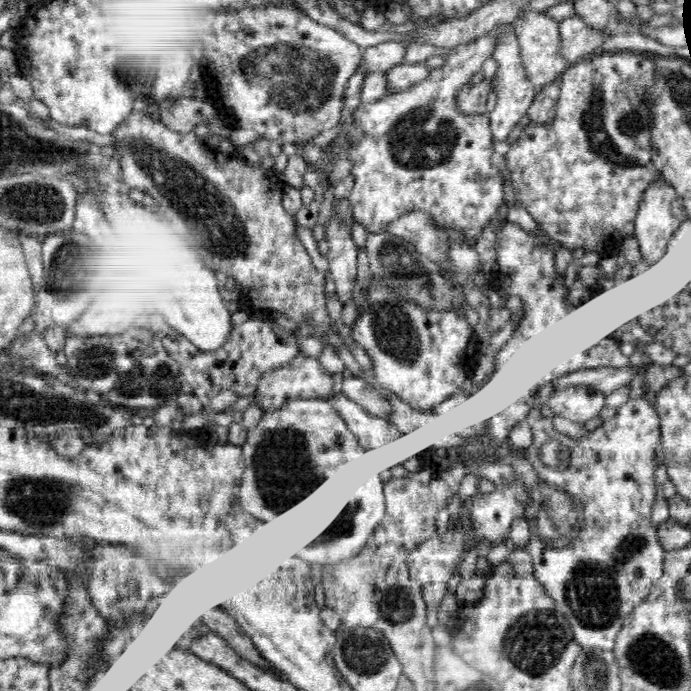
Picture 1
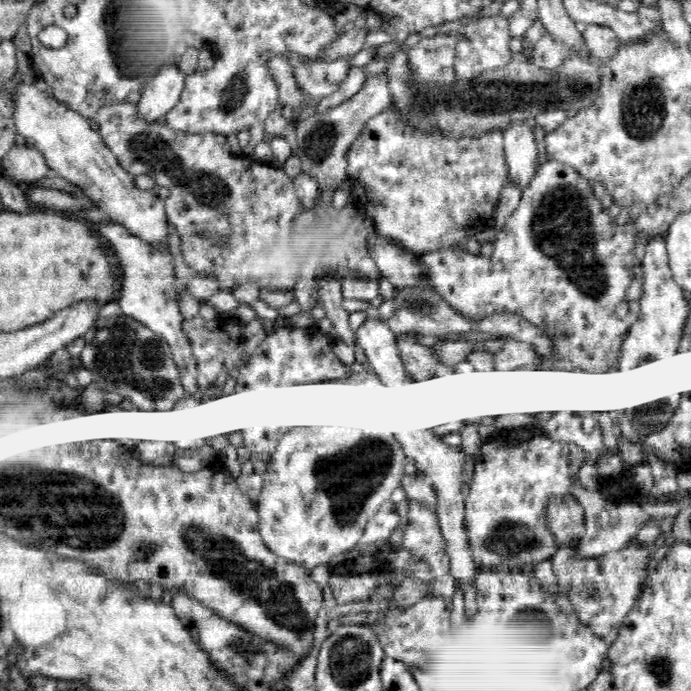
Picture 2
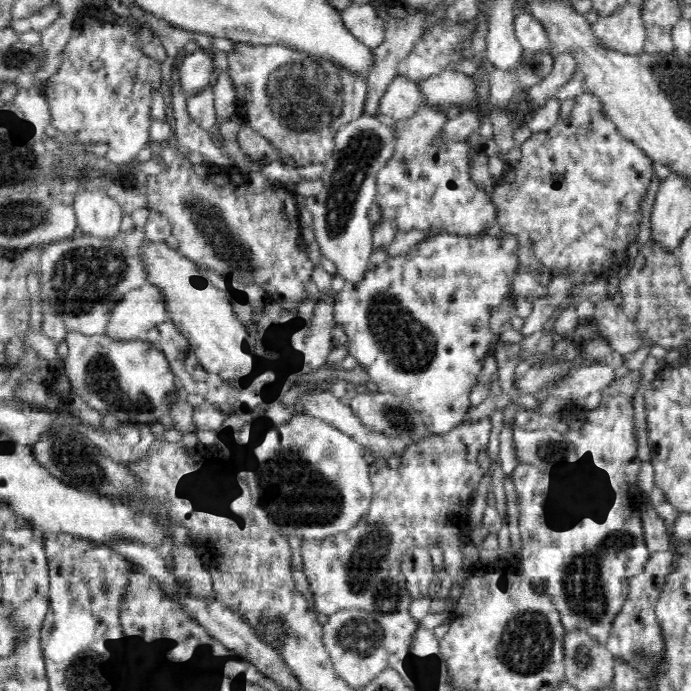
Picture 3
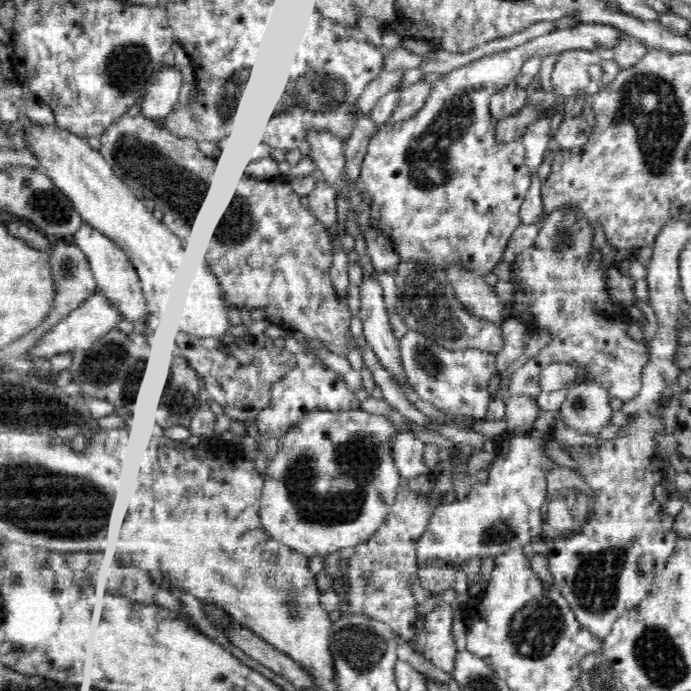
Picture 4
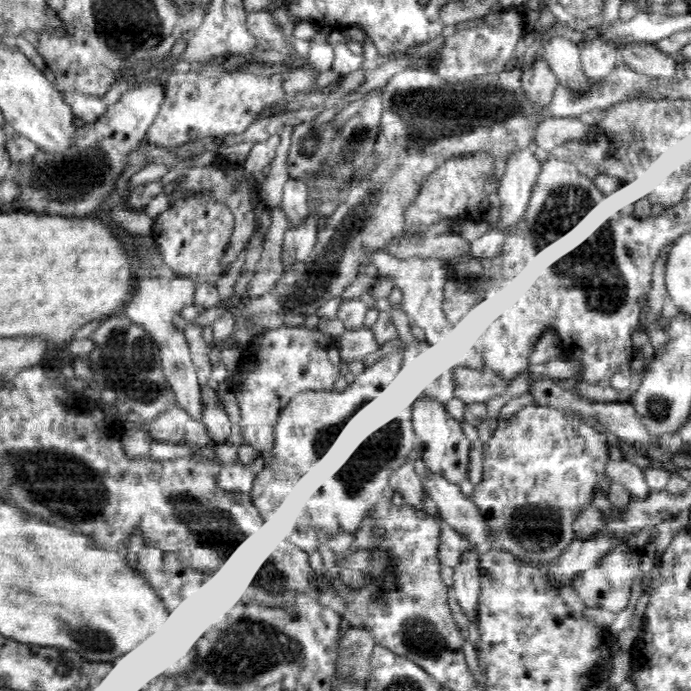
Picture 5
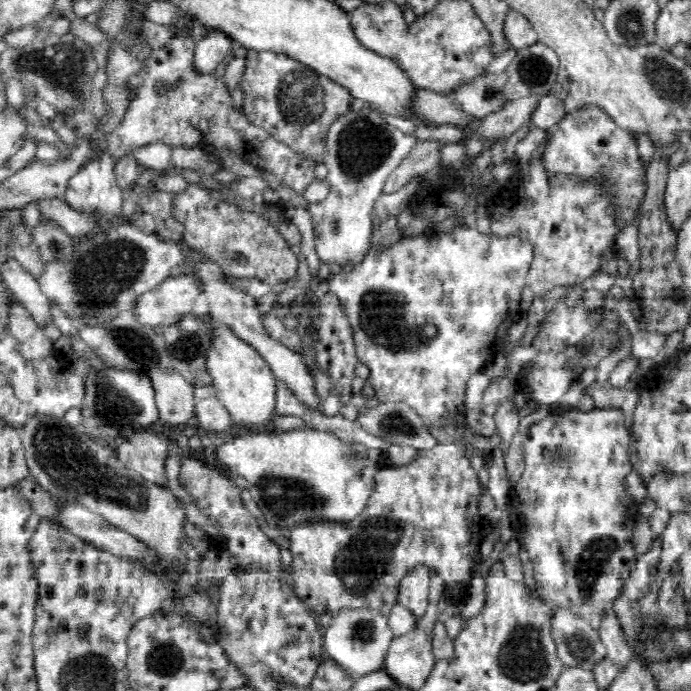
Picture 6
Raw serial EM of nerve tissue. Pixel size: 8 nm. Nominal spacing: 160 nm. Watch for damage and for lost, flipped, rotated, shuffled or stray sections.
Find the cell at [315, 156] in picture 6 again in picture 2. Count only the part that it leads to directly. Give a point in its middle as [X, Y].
[249, 20]

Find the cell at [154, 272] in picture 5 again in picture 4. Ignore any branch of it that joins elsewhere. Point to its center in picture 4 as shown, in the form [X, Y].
[117, 278]

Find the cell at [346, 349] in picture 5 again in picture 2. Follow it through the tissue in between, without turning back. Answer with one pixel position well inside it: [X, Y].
[444, 465]

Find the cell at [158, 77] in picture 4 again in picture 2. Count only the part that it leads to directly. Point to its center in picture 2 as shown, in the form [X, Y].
[162, 93]

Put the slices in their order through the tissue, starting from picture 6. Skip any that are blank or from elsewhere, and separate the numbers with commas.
6, 3, 1, 4, 2, 5

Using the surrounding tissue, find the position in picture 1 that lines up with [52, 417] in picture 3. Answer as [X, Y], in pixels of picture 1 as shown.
[42, 405]

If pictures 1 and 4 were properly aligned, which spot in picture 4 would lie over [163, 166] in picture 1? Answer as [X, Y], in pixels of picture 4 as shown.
[163, 175]

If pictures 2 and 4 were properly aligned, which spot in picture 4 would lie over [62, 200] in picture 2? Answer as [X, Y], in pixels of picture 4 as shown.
[54, 209]

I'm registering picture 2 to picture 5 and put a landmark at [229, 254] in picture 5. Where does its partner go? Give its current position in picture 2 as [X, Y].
[240, 255]

